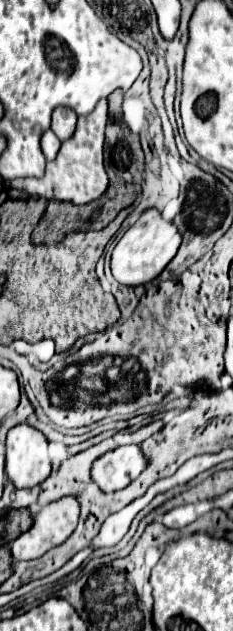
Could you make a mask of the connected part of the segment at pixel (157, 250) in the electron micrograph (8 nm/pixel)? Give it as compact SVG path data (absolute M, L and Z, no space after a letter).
M147 208L139 216L139 220L123 234L123 238L117 242L117 246L111 254L113 278L125 286L139 286L139 284L151 282L173 260L179 244L181 244L181 234L177 232L175 224L163 220L159 210Z

